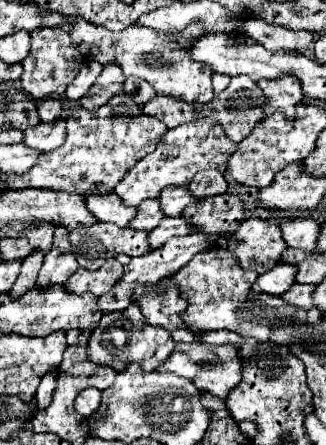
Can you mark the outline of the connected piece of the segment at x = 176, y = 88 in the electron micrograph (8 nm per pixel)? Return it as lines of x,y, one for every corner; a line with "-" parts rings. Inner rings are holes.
72,18
70,20
72,30
70,38
78,46
78,50
84,56
90,56
86,60
96,60
100,64
120,64
124,70
124,76
138,76
148,80
158,94
174,96
186,102
200,102
206,104
214,98
212,90
212,70
201,62
194,62
190,56
176,55
176,52
164,49
162,51
162,34
154,32
152,28
134,24
122,32
112,32
108,28
96,26
92,22
86,22
84,18

